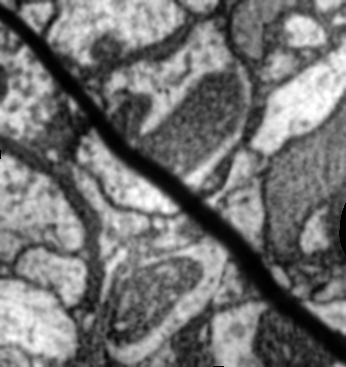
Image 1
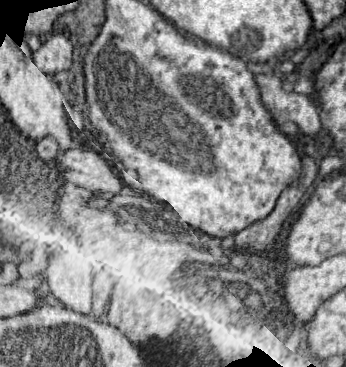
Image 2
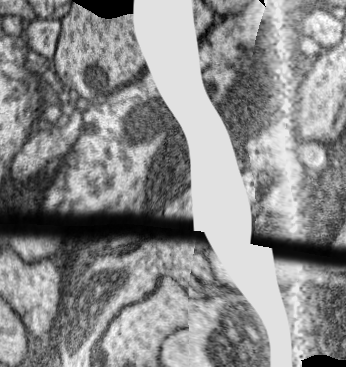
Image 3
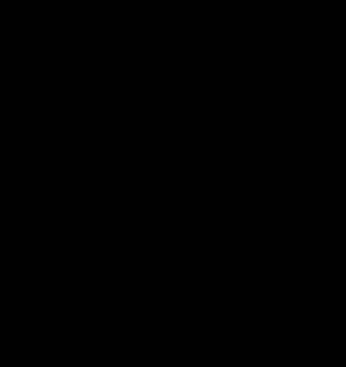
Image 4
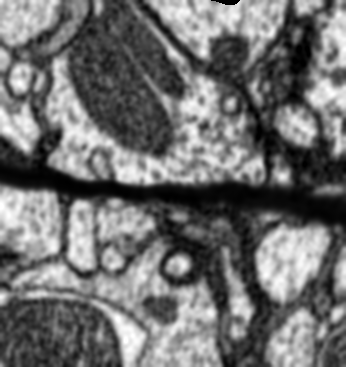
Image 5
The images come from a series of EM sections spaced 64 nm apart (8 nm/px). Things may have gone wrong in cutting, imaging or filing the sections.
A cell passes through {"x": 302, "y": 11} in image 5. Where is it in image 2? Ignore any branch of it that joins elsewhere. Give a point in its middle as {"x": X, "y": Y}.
{"x": 325, "y": 6}

